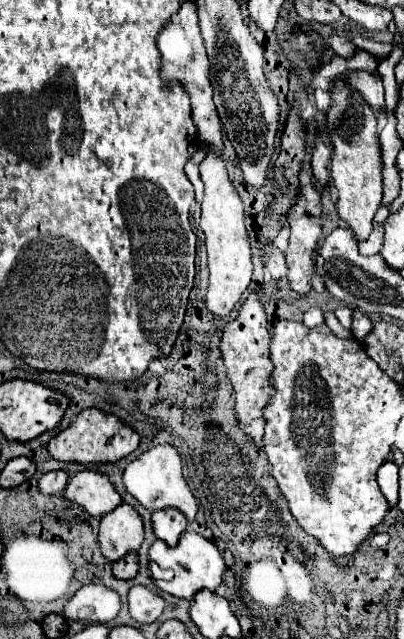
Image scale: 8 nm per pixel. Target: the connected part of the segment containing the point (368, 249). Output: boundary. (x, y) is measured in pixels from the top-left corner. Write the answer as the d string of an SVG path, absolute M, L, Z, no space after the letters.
M375 222L375 228L371 232L371 236L359 244L359 252L365 254L365 256L373 256L373 254L379 254L383 246L383 224Z

